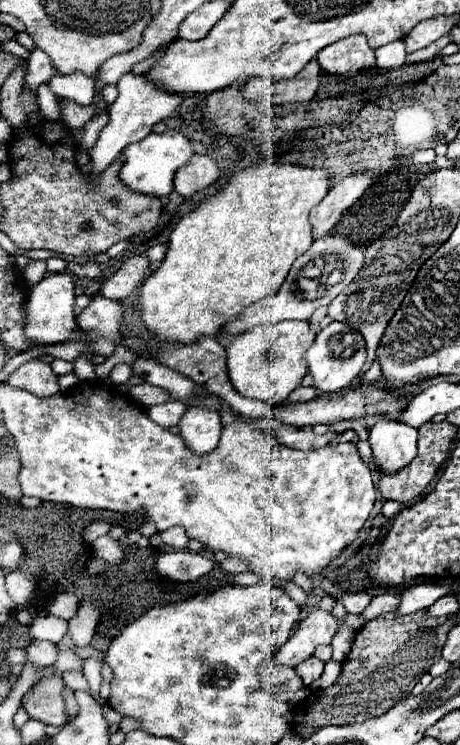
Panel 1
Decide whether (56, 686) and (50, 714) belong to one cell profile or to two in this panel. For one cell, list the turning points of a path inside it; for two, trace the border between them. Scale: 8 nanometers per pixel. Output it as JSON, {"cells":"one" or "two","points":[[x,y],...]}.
{"cells":"one","points":[[53,700]]}

